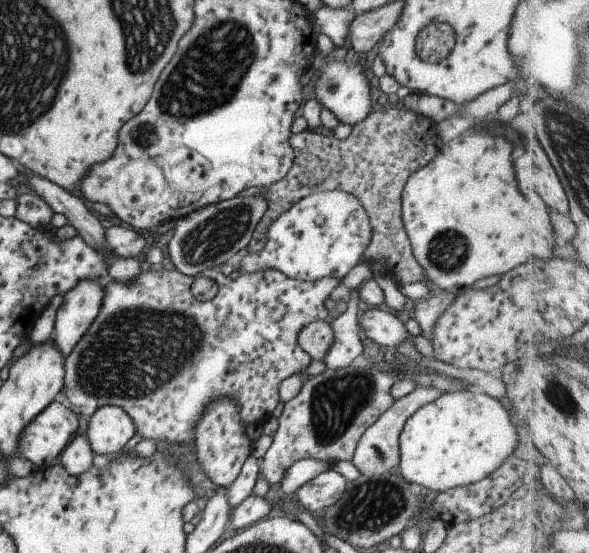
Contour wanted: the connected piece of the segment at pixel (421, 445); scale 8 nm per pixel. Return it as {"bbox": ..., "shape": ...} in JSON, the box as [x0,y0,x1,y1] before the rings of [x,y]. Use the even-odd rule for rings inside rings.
{"bbox":[399,390,523,494],"shape":[[[481,390],[443,393],[416,410],[399,437],[399,473],[414,486],[436,494],[479,482],[509,456],[523,453],[522,433],[511,409]]]}

